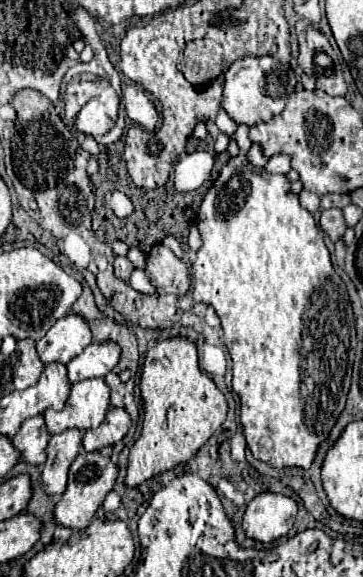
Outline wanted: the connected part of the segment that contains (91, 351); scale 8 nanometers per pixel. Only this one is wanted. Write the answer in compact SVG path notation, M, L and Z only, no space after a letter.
M89 344L79 356L67 364L67 378L71 384L87 378L103 378L119 362L117 344Z

